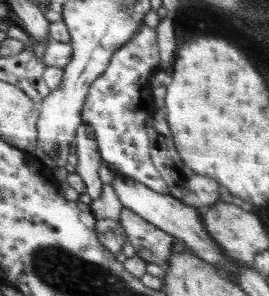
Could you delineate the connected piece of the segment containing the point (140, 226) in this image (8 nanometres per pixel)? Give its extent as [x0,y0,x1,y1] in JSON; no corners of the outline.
[121,208,178,268]

